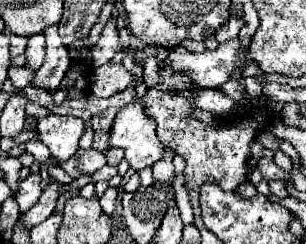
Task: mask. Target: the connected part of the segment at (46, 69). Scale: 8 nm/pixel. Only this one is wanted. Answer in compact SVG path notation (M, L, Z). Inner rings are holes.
M58 25L48 27L44 31L44 35L46 35L46 61L36 71L32 87L48 91L48 89L60 87L60 81L62 81L62 77L70 65L70 57L68 57L68 49L60 41Z

